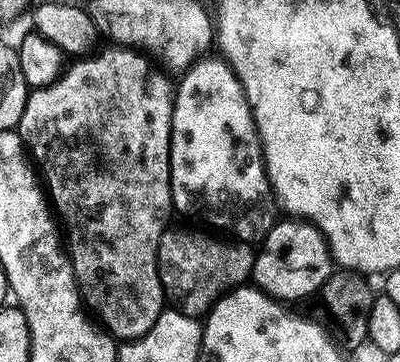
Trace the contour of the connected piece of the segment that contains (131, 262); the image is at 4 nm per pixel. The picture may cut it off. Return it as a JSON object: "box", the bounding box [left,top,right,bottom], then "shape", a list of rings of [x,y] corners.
{"box":[17,48,175,339],"shape":[[[113,48],[115,49],[101,50],[96,57],[87,55],[82,59],[72,60],[75,62],[72,65],[70,62],[66,66],[65,72],[56,78],[54,83],[44,85],[38,90],[39,97],[28,96],[25,111],[21,111],[19,116],[17,132],[24,143],[30,160],[34,162],[41,174],[46,196],[65,230],[65,252],[67,260],[71,262],[71,274],[75,277],[75,288],[82,304],[102,322],[106,332],[110,333],[112,337],[134,339],[143,335],[145,331],[149,331],[149,327],[159,318],[160,313],[165,308],[165,298],[159,278],[157,251],[159,250],[161,235],[169,225],[167,216],[171,212],[173,213],[171,203],[171,116],[175,106],[175,89],[173,88],[173,81],[171,85],[170,79],[161,70],[154,69],[141,54],[134,53],[136,51],[134,48]]]}

